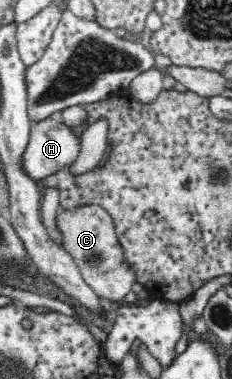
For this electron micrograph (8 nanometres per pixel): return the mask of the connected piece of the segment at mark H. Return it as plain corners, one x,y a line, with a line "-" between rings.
48,117
32,123
29,145
24,153
23,165
28,175
38,181
70,168
83,151
82,139
77,137
72,128
67,127
57,117

